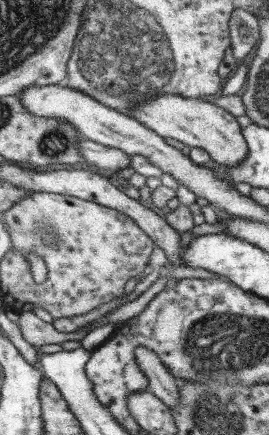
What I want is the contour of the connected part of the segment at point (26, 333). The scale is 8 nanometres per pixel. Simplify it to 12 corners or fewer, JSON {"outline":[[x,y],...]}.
{"outline":[[32,311],[21,314],[18,326],[35,348],[80,342],[90,331],[60,332]]}

